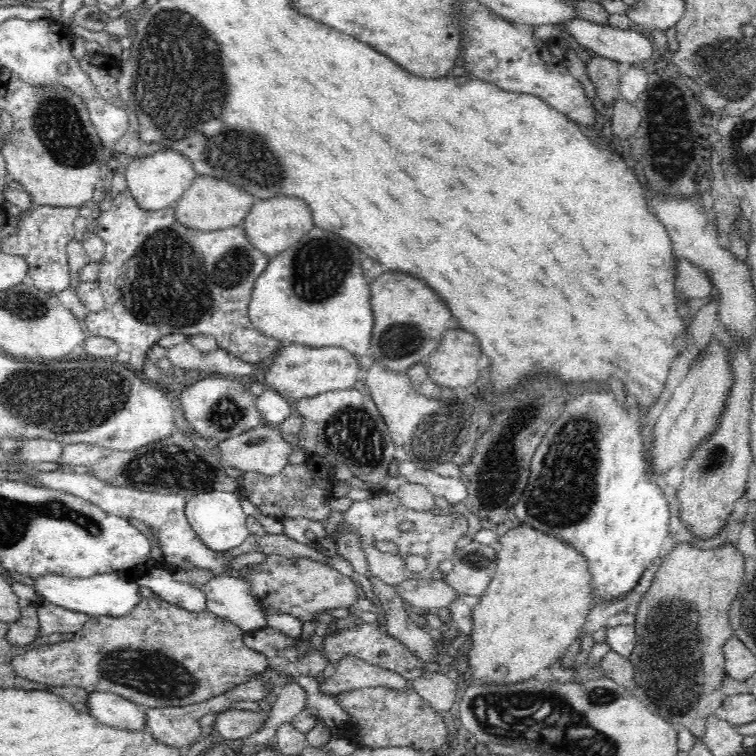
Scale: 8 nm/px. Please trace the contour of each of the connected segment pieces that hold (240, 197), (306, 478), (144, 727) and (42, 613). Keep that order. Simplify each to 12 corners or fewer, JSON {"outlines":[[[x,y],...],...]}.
{"outlines":[[[197,175],[176,203],[196,230],[242,224],[256,198],[228,179]],[[318,451],[280,474],[244,472],[264,518],[328,522],[337,462]],[[90,693],[90,715],[150,732],[146,708],[118,694]],[[46,600],[36,603],[36,640],[78,632],[90,618]]]}

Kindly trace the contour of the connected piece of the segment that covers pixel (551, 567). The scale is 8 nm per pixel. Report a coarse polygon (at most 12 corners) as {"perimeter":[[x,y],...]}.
{"perimeter":[[528,524],[499,537],[473,608],[472,680],[556,665],[595,606],[586,557]]}

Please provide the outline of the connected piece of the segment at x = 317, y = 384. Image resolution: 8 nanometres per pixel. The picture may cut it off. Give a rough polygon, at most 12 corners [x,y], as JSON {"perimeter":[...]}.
{"perimeter":[[285,345],[264,385],[289,403],[353,390],[359,356]]}

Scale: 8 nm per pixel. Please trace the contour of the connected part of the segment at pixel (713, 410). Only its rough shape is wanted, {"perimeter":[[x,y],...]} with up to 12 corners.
{"perimeter":[[727,346],[694,361],[655,422],[654,474],[686,464],[732,386]]}

